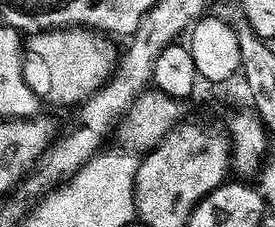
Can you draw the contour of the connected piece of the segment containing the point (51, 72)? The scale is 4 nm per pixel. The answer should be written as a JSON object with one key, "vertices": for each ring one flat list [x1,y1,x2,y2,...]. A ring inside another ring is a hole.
{"vertices":[[70,31,63,35,66,36,58,38,52,49,25,54,22,61,23,80,43,104,76,107,107,83,114,70,114,61,97,45,91,34]]}

